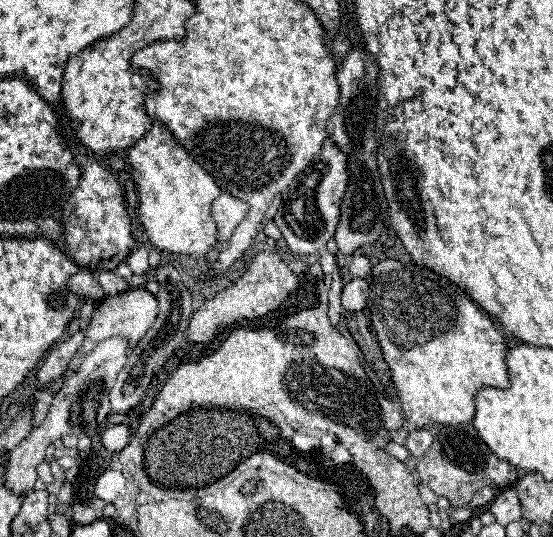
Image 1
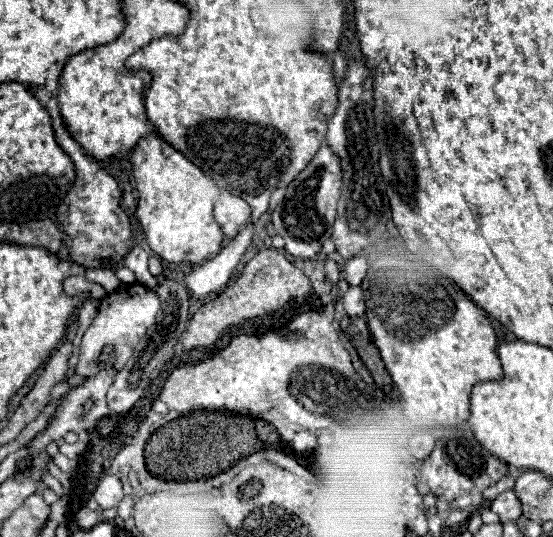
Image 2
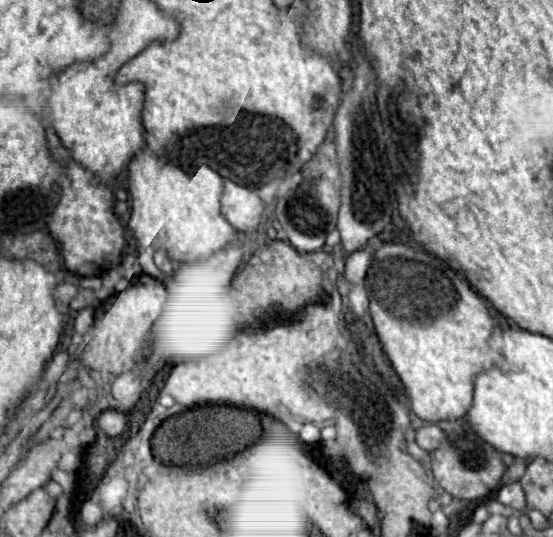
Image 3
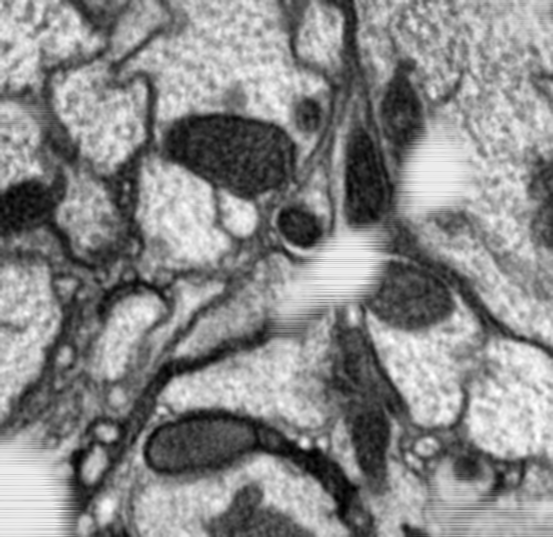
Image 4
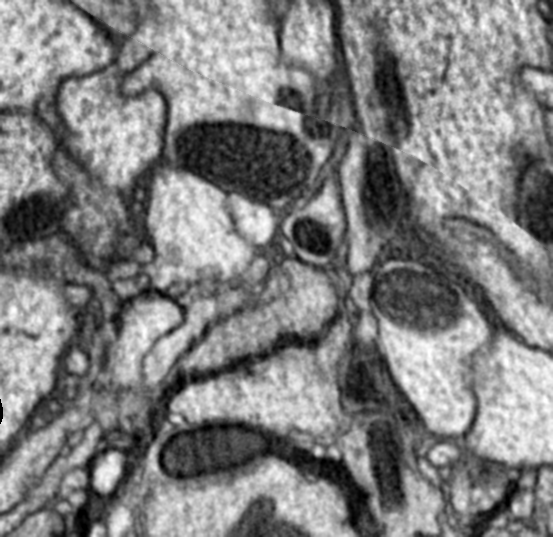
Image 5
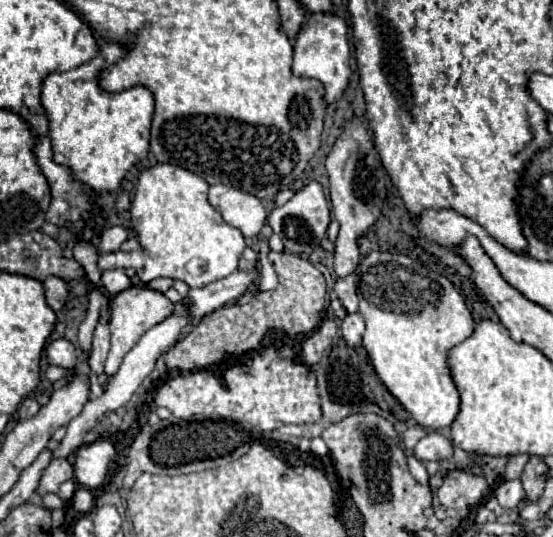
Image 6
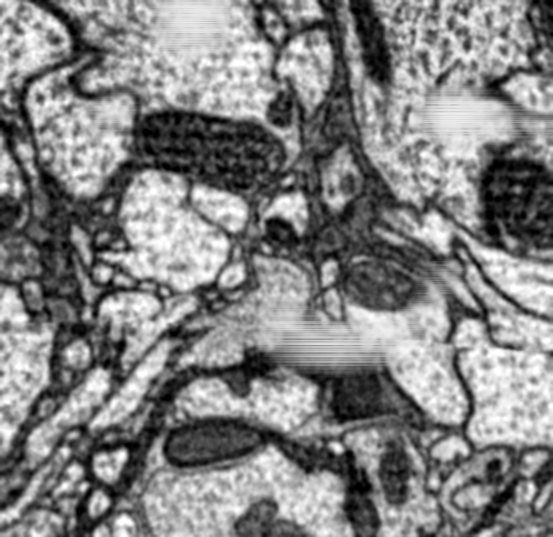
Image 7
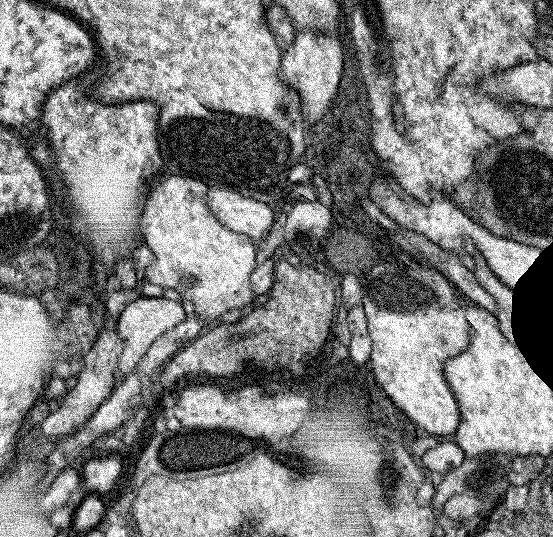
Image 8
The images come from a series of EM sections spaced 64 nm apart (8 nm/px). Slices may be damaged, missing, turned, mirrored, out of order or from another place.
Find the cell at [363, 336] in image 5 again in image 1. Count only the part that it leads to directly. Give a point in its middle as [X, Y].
[355, 296]

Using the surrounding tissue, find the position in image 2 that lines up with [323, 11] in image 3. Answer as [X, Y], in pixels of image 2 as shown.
[318, 19]

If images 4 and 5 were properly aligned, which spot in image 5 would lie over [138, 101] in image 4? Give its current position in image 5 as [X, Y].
[152, 109]

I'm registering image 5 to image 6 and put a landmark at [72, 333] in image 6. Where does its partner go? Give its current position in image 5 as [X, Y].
[86, 341]

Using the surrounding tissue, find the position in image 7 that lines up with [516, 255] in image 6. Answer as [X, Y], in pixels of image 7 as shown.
[501, 255]

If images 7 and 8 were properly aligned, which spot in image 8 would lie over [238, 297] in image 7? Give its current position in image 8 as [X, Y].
[260, 305]

